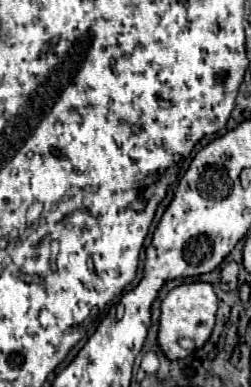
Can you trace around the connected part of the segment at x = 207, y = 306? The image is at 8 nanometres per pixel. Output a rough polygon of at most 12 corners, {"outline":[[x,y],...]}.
{"outline":[[183,283],[161,303],[159,347],[185,359],[213,327],[211,283]]}

